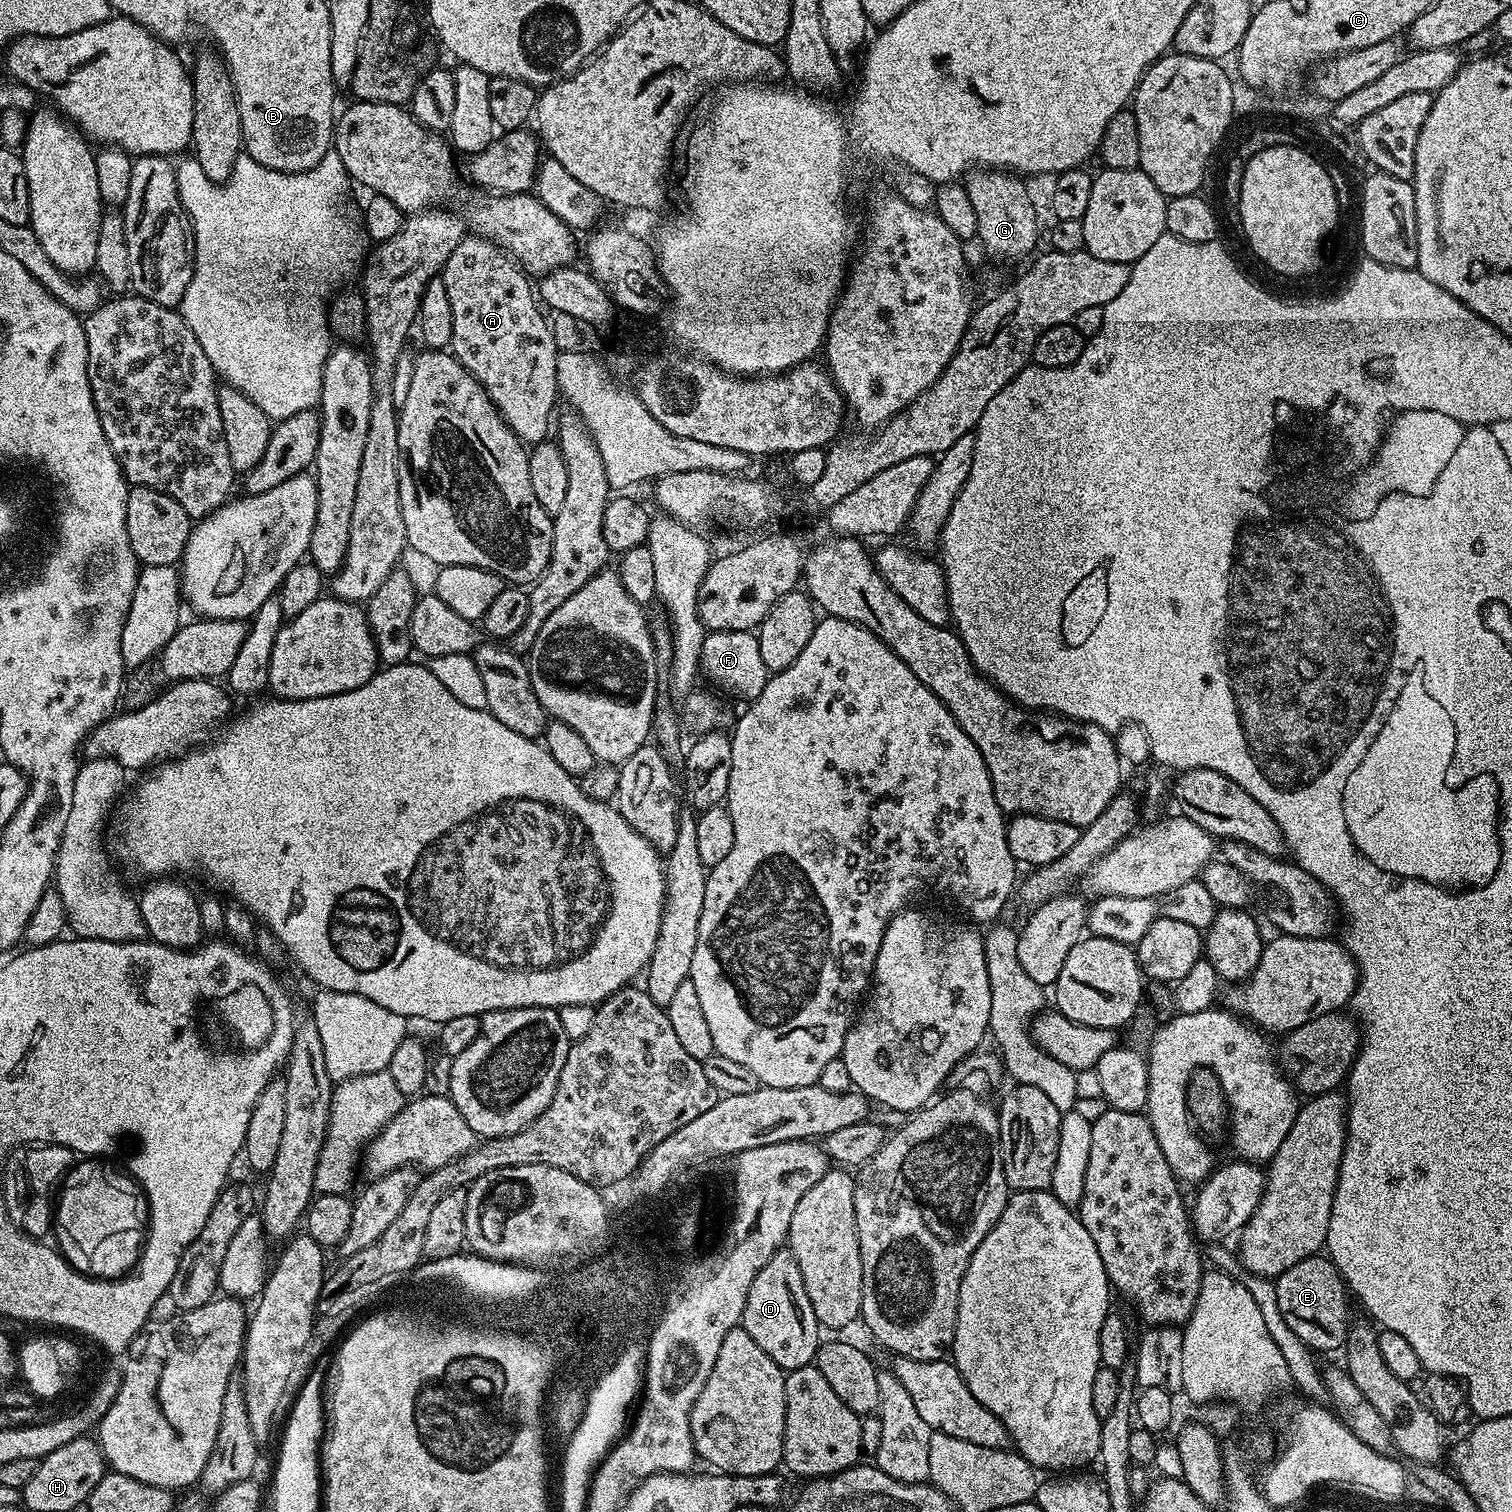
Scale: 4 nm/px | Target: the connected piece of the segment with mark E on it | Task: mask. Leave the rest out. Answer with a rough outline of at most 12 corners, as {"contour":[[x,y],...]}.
{"contour":[[1327,1255],[1275,1277],[1287,1326],[1316,1354],[1348,1341],[1350,1293]]}

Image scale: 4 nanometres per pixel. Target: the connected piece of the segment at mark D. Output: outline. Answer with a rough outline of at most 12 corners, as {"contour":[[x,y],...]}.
{"contour":[[787,1246],[758,1270],[740,1324],[780,1368],[822,1329]]}

